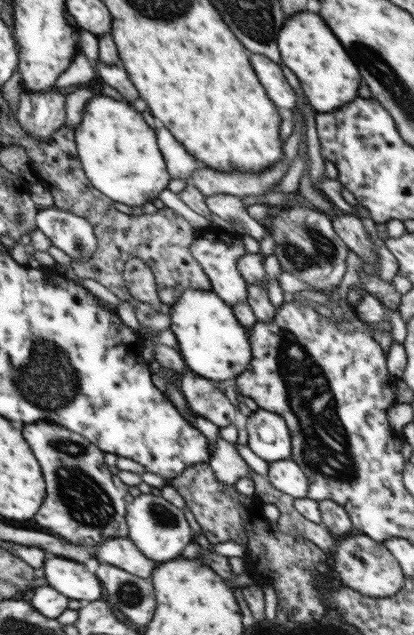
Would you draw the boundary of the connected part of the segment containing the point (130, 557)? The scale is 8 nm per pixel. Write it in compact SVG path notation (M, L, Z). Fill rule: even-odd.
M128 537L103 540L93 547L93 556L100 564L113 564L142 579L151 578L154 569L159 565L146 558Z

